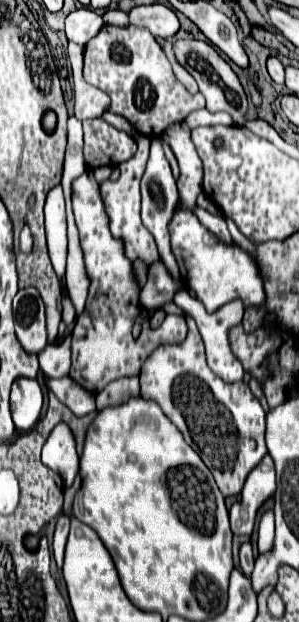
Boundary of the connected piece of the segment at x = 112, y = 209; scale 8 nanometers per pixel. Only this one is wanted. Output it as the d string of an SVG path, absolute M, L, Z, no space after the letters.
M132 132L136 138L138 138L138 152L122 162L120 166L120 178L116 182L102 182L100 184L100 190L102 190L102 200L106 204L106 212L108 212L108 218L110 218L110 230L116 238L124 238L124 244L126 244L126 256L136 260L136 258L142 258L146 260L148 264L158 260L158 248L156 248L156 242L144 228L142 220L140 220L140 178L144 174L146 168L146 160L148 160L148 148L150 148L150 138L148 136L142 136L142 134L136 134Z

